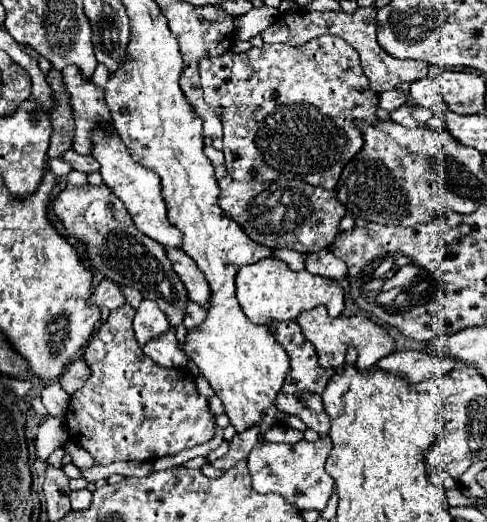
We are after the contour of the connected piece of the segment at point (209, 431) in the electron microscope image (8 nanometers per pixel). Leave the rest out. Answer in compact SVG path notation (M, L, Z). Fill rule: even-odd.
M125 303L113 309L109 319L97 327L81 357L91 369L91 377L85 381L85 387L71 395L65 413L65 425L67 431L71 431L71 439L75 443L79 439L79 445L93 455L97 465L109 465L113 461L153 461L207 443L215 435L215 415L209 411L209 399L199 395L193 375L189 371L157 367L157 363L141 351L133 335L133 315L135 309Z

